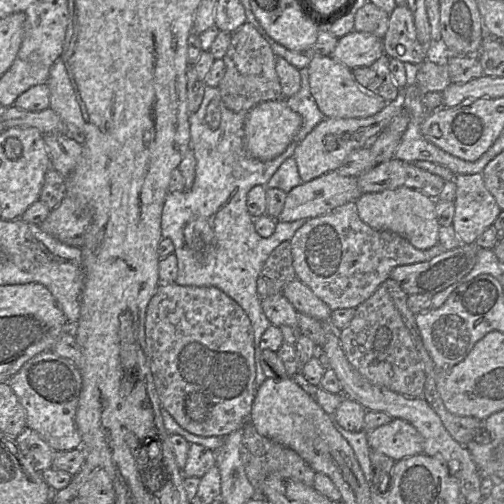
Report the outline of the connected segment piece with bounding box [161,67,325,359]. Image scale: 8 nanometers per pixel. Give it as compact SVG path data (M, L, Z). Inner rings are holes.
M308 67L299 70L301 87L299 91L288 98L284 98L287 105L302 118L302 124L293 141L286 150L269 161L253 158L244 146L244 120L247 112L229 110L221 100L218 87L206 86L202 102L198 110L189 115L190 142L195 160L195 178L193 186L188 191L167 193L161 214L161 234L169 238L174 245L174 254L177 258L177 277L175 283L182 286L206 287L213 286L223 291L235 300L250 319L254 331L254 359L260 357L260 340L265 330L271 325L261 307L261 298L257 292L257 278L270 253L282 242L290 241L295 232L309 219L299 219L292 222L276 221L275 231L268 238L261 237L255 230L254 218L247 209L247 195L256 185L266 186L278 167L295 151L297 145L320 123L325 116L319 110L309 86ZM212 99L217 100L220 109L220 123L216 129L210 129L205 121L206 109Z

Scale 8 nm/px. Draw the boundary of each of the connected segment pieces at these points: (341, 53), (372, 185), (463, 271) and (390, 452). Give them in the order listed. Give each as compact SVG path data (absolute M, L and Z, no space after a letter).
M353 30L338 39L330 57L355 69L372 65L383 54L383 39L371 33Z
M395 158L377 163L356 178L362 193L408 187L432 199L438 198L446 182L441 176L416 167L413 162Z
M476 243L462 244L452 250L447 250L429 261L401 265L395 267L390 278L398 282L407 295L434 295L466 276L477 262L478 247Z
M398 418L367 432L367 443L372 451L395 462L423 453L421 434L409 422Z

